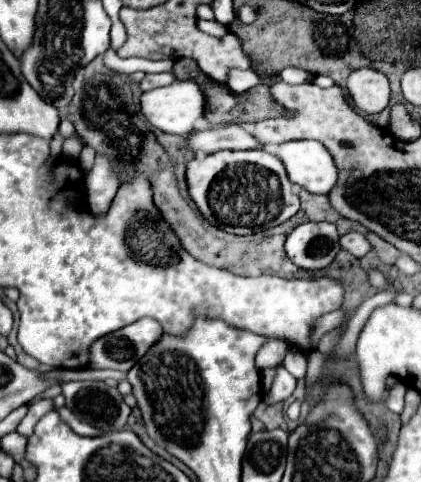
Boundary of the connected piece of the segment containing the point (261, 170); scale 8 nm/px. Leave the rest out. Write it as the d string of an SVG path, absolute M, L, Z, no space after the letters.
M264 149L252 151L218 151L206 157L194 157L186 169L188 191L200 213L218 229L232 235L252 235L266 229L272 229L284 221L288 221L300 209L298 195L294 193L294 185L290 183L284 165L278 157L266 153Z

